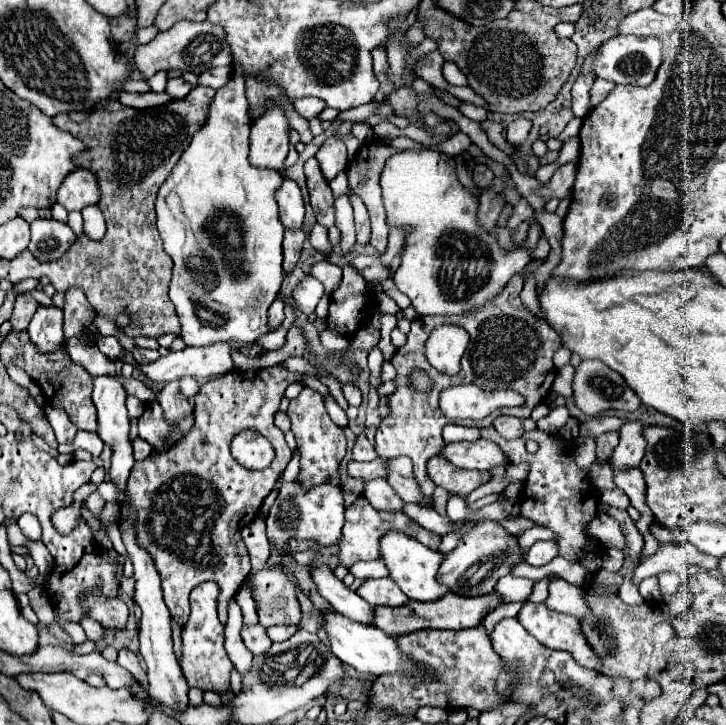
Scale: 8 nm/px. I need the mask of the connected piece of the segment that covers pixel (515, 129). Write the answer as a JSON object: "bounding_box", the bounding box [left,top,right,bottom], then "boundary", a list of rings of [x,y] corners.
{"bounding_box":[506,117,532,147],"boundary":[[[520,117],[513,121],[506,128],[506,140],[509,144],[515,147],[520,147],[526,140],[532,123],[529,119]]]}

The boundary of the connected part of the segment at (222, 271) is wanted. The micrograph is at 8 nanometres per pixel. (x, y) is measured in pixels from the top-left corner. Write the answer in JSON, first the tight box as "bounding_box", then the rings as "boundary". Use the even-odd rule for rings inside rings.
{"bounding_box":[156,65,284,350],"boundary":[[[239,65],[234,69],[234,82],[228,82],[216,92],[206,124],[196,132],[178,164],[172,168],[168,180],[158,190],[156,216],[164,250],[174,262],[170,300],[180,318],[180,338],[186,346],[226,342],[234,350],[244,350],[268,332],[266,312],[278,296],[284,278],[284,228],[278,220],[278,204],[274,196],[284,178],[276,170],[260,170],[248,162],[250,120],[246,116],[248,100],[244,94],[244,73]],[[222,212],[234,214],[240,220],[244,256],[238,274],[226,266],[220,248],[204,248],[214,236],[210,232],[210,220]],[[194,256],[212,258],[216,274],[204,274],[204,282],[198,282],[190,268]]]}

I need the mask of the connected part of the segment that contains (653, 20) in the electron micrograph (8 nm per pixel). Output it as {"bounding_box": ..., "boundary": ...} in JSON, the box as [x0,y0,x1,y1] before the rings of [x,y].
{"bounding_box":[618,7,685,36],"boundary":[[[685,7],[676,16],[658,14],[652,8],[642,8],[624,16],[618,24],[618,34],[636,34],[636,36],[666,36],[674,33],[685,20]]]}

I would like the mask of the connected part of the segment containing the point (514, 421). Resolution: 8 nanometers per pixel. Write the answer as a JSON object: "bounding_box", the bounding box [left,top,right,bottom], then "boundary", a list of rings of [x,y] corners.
{"bounding_box":[494,416,536,440],"boundary":[[[498,416],[494,418],[494,428],[498,430],[498,434],[506,440],[516,440],[520,438],[524,432],[528,430],[534,430],[536,428],[536,422],[534,420],[520,420],[520,418],[514,418],[514,416]]]}

